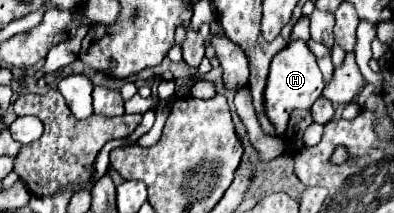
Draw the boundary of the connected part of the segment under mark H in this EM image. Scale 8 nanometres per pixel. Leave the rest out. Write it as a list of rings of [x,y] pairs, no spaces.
[[[294,40],[292,44],[288,44],[288,48],[278,52],[270,64],[270,72],[268,72],[268,80],[264,88],[264,114],[268,114],[270,124],[274,126],[274,132],[278,136],[284,136],[288,128],[290,112],[298,108],[310,110],[316,98],[320,98],[322,88],[324,88],[322,72],[304,40]]]

